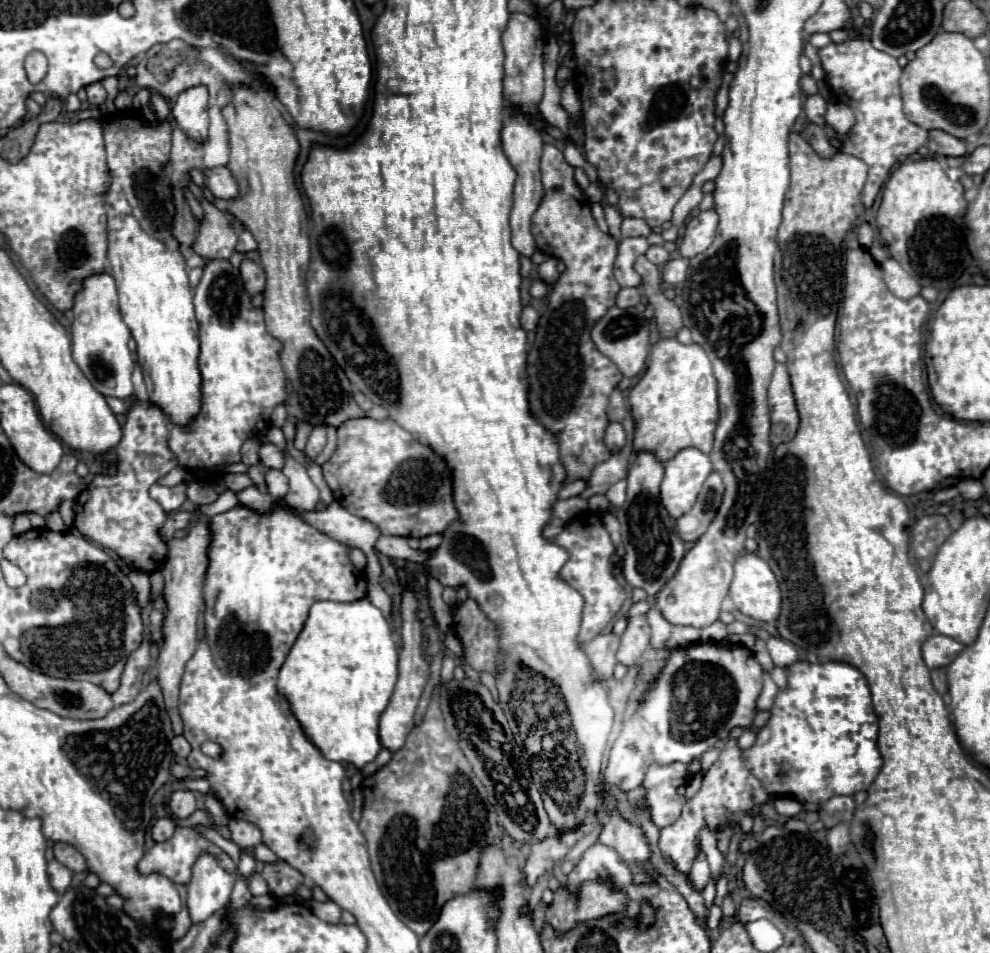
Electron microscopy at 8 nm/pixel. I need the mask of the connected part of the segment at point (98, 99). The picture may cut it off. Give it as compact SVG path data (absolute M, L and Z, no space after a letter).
M93 83L93 85L85 87L85 91L87 91L87 99L91 105L103 105L107 99L107 91L103 89L101 83Z

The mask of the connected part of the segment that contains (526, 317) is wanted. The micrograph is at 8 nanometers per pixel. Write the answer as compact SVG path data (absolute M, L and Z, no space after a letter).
M525 307L525 309L523 309L523 315L521 315L521 325L523 325L523 329L525 329L525 331L535 331L537 321L539 321L539 313L537 313L533 307Z

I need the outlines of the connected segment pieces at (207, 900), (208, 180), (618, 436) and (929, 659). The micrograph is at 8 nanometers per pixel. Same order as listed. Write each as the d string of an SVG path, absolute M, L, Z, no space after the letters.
M201 853L193 865L193 877L187 885L187 907L191 921L205 921L223 909L229 903L237 881L245 881L245 877L225 871L213 853Z
M215 167L205 177L205 187L219 199L233 199L239 193L237 181L227 167Z
M611 423L605 433L605 445L615 453L625 447L625 429L621 423Z
M935 633L923 643L923 659L925 659L929 669L947 667L957 657L957 653L961 649L965 649L963 643L959 643L959 641L951 639L951 637Z

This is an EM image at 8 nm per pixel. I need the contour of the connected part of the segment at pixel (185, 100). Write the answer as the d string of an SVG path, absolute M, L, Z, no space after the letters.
M191 87L183 91L171 113L177 125L185 131L185 135L203 145L209 139L209 115L207 115L207 89L205 87Z

